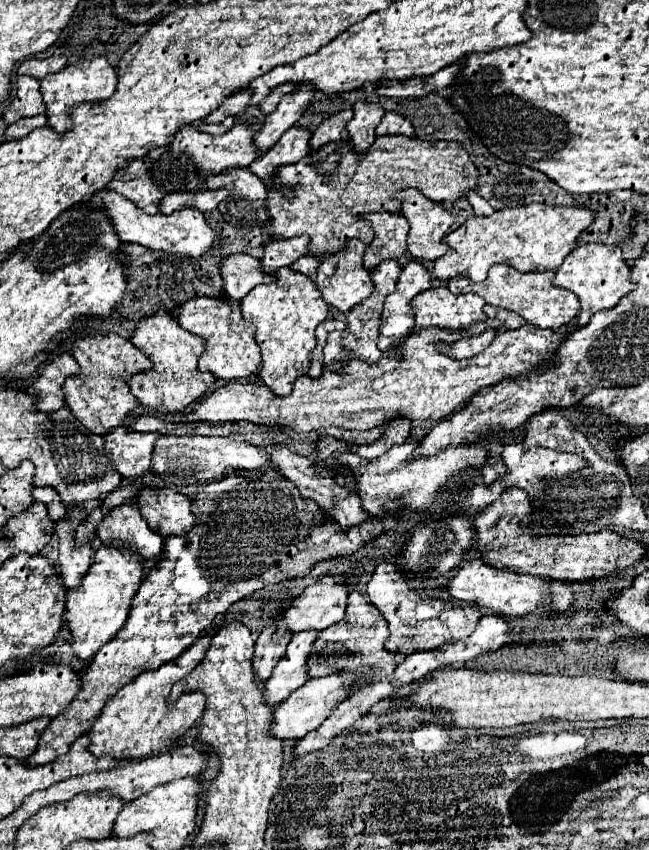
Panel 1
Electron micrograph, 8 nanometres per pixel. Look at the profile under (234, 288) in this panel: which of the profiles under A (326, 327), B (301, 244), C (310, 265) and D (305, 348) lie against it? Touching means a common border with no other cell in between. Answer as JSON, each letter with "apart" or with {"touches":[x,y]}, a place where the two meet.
{"A":"apart","B":{"touches":[265,271]},"C":"apart","D":{"touches":[258,285]}}

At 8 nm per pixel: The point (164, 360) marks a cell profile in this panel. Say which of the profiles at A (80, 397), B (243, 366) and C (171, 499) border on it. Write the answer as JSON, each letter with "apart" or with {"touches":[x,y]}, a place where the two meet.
{"A":{"touches":[138,373]},"B":{"touches":[204,346]},"C":"apart"}

